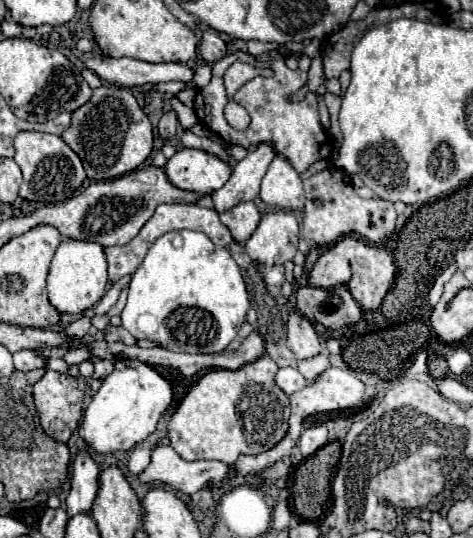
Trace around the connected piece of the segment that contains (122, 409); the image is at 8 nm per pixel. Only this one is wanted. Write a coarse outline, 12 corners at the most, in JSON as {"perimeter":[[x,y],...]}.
{"perimeter":[[119,360],[79,434],[119,452],[155,432],[173,386],[149,364]]}

